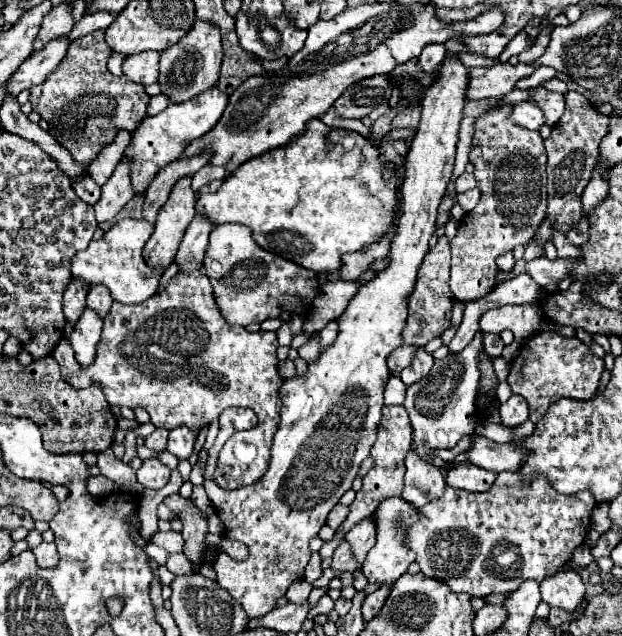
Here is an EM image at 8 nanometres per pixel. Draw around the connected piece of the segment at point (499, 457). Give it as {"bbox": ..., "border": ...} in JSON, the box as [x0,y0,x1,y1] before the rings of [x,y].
{"bbox":[466,434,530,472],"border":[[[472,434],[470,436],[474,446],[466,452],[468,460],[484,470],[492,470],[492,472],[518,472],[518,468],[522,466],[522,462],[526,462],[526,456],[530,456],[530,452],[526,452],[526,448],[516,446],[516,444],[496,444],[484,436]]]}

